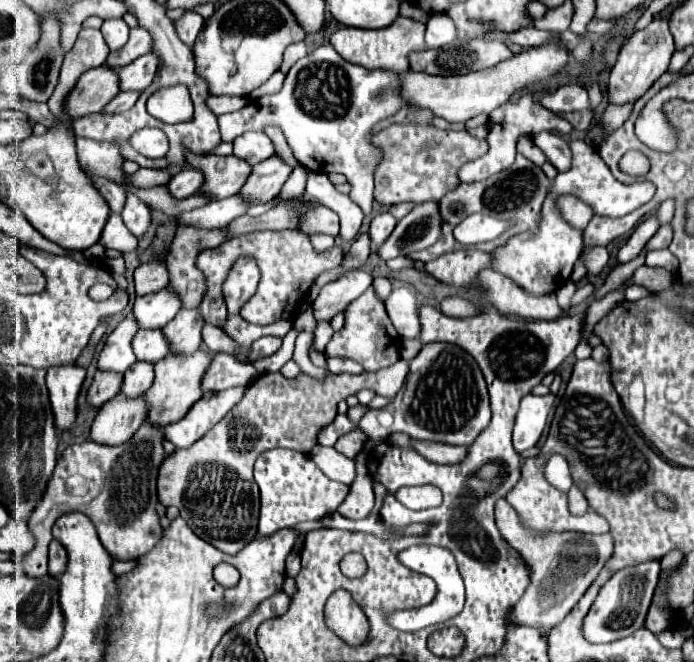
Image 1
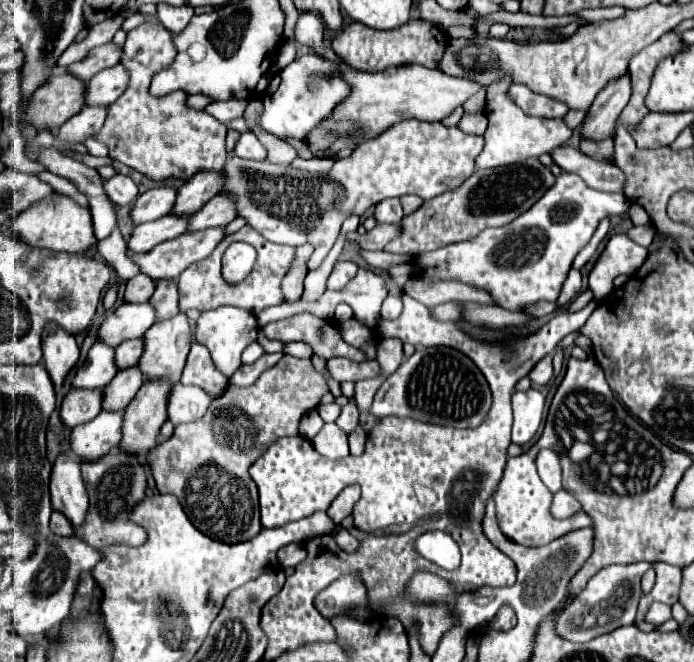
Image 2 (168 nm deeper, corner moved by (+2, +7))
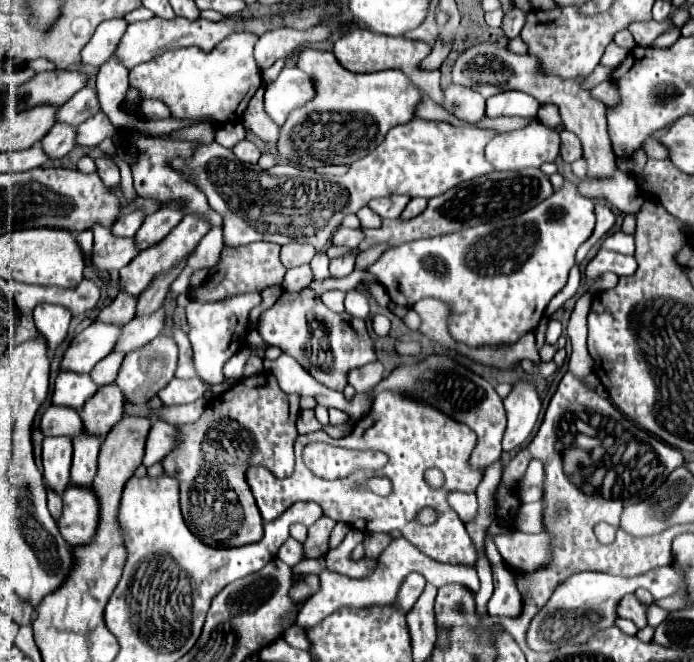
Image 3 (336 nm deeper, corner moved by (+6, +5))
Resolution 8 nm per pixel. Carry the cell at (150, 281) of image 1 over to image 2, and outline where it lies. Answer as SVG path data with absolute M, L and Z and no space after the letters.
M137 274L127 282L125 302L147 302L155 290L155 280L147 274Z

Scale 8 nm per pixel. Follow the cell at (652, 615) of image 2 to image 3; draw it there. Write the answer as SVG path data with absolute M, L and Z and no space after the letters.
M629 594L621 598L621 604L617 604L617 616L619 618L629 618L637 628L645 628L647 626L647 618L645 618L645 608L643 604L639 604L639 600Z

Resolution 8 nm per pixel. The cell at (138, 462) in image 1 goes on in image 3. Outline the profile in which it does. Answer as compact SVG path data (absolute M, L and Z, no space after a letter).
M69 486L61 498L63 512L57 520L61 536L71 546L87 544L93 538L99 520L99 502L95 494L89 488Z

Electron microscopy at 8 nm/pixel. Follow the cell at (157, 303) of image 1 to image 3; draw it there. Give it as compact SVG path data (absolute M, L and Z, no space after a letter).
M103 322L91 324L71 340L69 348L63 354L59 370L81 372L81 374L91 372L93 366L113 350L119 334L121 326L103 324Z

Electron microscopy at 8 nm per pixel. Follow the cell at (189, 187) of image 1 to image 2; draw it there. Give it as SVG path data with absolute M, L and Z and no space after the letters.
M159 186L159 188L147 190L135 200L135 206L131 210L133 222L143 224L169 214L175 206L175 198L177 198L175 186Z

